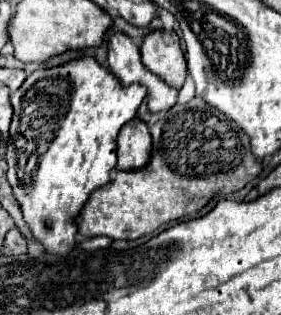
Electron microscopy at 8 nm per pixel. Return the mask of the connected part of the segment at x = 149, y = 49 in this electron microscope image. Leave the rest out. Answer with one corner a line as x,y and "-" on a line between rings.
153,31
141,43
143,65
167,85
181,87
187,75
185,57
175,31

